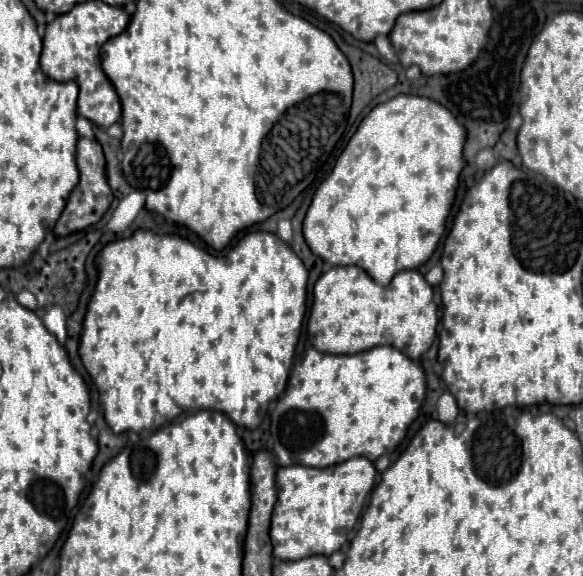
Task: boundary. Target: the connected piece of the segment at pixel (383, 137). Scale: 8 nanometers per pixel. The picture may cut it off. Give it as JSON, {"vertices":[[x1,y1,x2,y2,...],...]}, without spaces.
{"vertices":[[400,94,378,104,358,126,336,160,332,174,318,186,304,218,304,238,310,250,334,266,360,266,374,282,388,286,394,274,428,262,446,232,458,180,466,166,464,144,468,132,440,102,424,96]]}

